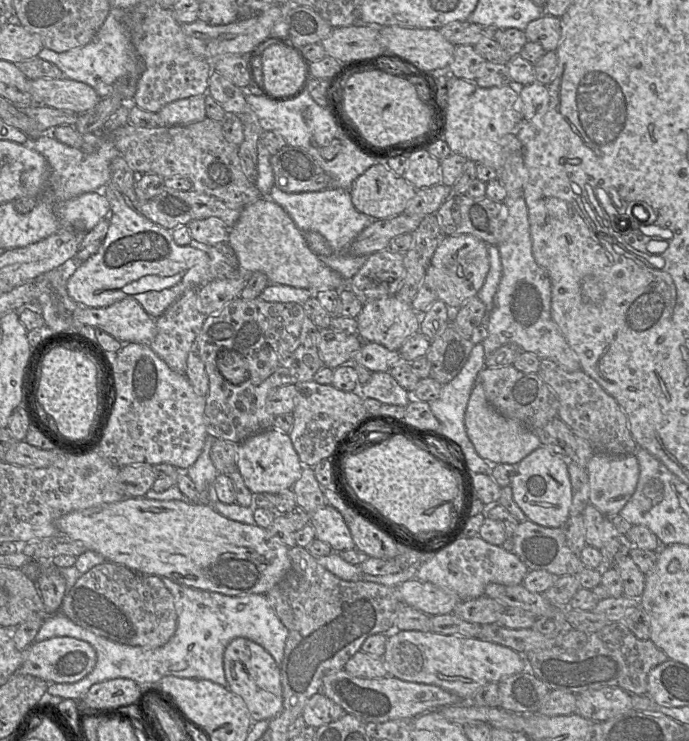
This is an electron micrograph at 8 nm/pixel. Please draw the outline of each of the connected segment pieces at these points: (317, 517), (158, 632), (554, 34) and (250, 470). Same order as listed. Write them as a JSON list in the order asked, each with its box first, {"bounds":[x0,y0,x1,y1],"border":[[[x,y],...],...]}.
[{"bounds":[310,504,355,553],"border":[[[326,504],[310,515],[310,525],[315,531],[315,537],[328,544],[333,552],[340,553],[355,548],[346,521],[332,506]]]},{"bounds":[60,561,177,646],"border":[[[110,561],[83,573],[66,592],[60,611],[95,634],[133,646],[162,646],[177,628],[173,595],[161,577],[143,574]]]},{"bounds":[525,14,562,52],"border":[[[543,14],[538,19],[531,21],[525,29],[527,40],[541,45],[546,52],[556,51],[562,39],[560,18]]]},{"bounds":[237,428,305,495],"border":[[[275,428],[257,433],[237,445],[237,470],[253,494],[278,495],[292,489],[305,467],[292,444],[289,434]]]}]

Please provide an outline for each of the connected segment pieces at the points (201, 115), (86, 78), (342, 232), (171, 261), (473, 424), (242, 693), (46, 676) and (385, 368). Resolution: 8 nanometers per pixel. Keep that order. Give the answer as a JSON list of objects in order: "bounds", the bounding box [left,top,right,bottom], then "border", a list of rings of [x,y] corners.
[{"bounds":[157,94,206,127],"border":[[[206,94],[196,95],[166,104],[157,112],[161,122],[159,127],[185,125],[204,120],[206,118],[205,97]]]},{"bounds":[38,8,132,98],"border":[[[112,8],[89,44],[61,53],[43,47],[38,57],[56,65],[66,78],[85,83],[94,88],[100,98],[106,97],[112,92],[114,82],[131,71],[132,42],[124,25],[126,13],[123,9]]]},{"bounds":[269,185,373,282],"border":[[[274,185],[269,198],[286,210],[299,230],[317,232],[327,240],[332,248],[332,254],[321,258],[326,266],[339,273],[345,282],[349,282],[358,273],[368,256],[349,255],[348,247],[373,220],[354,207],[349,189],[327,188],[292,193],[282,191]]]},{"bounds":[66,183,215,319],"border":[[[108,183],[102,193],[110,204],[109,228],[98,251],[82,262],[68,278],[66,290],[72,300],[80,306],[103,308],[123,299],[133,299],[151,318],[157,319],[187,289],[200,288],[215,279],[206,253],[206,247],[211,246],[199,246],[194,240],[189,245],[179,246],[173,240],[172,230],[153,223],[139,213],[115,185]]]},{"bounds":[464,383,541,465],"border":[[[476,383],[472,389],[465,411],[464,424],[467,436],[476,452],[491,465],[517,465],[541,445],[536,431],[501,415],[490,405],[481,383]]]},{"bounds":[223,637,282,723],"border":[[[243,637],[233,639],[225,648],[223,667],[229,689],[245,701],[254,723],[271,720],[282,711],[280,666],[261,645]]]},{"bounds":[16,637,97,683],"border":[[[52,637],[41,642],[33,642],[23,652],[23,663],[16,671],[45,680],[47,683],[74,683],[95,667],[97,654],[86,641],[73,637]]]},{"bounds":[351,342,402,373],"border":[[[364,342],[361,349],[353,357],[351,364],[361,365],[374,373],[388,372],[400,361],[402,360],[398,351],[388,350],[377,343]]]}]

